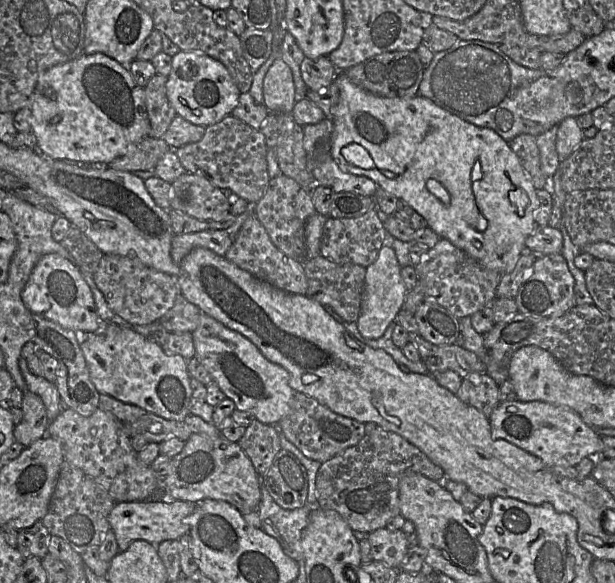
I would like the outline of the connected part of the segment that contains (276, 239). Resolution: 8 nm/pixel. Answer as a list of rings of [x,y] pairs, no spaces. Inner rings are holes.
[[[280,174],[270,179],[263,197],[256,203],[254,214],[266,229],[272,243],[286,256],[298,262],[306,261],[305,225],[317,213],[310,191],[294,179]]]

